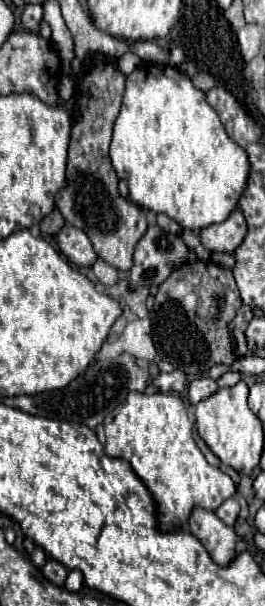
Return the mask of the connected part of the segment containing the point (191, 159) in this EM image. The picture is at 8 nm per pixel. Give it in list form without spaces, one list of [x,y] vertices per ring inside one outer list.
[[[143,65],[127,75],[109,157],[119,179],[129,183],[133,203],[153,213],[165,213],[191,231],[225,221],[249,175],[247,153],[227,135],[205,93],[185,73],[173,69],[173,77],[169,77],[163,65]]]

